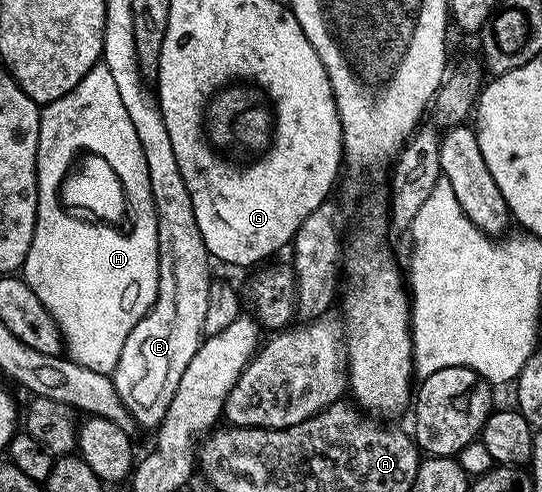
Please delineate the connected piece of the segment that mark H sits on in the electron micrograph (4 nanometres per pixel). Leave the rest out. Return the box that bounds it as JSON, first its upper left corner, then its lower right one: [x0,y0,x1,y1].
[24,65,158,375]

